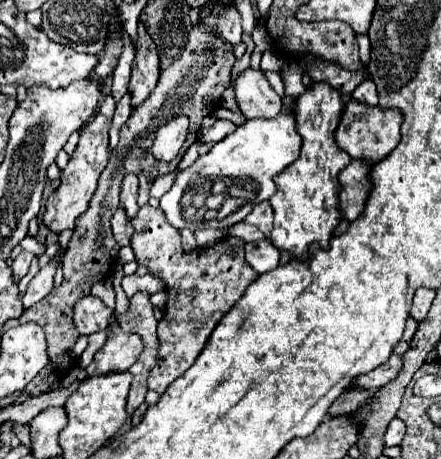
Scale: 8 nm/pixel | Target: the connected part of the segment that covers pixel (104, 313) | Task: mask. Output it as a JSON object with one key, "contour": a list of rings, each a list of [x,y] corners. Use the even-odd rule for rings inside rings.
{"contour":[[[84,296],[74,306],[74,324],[80,334],[92,334],[106,328],[112,320],[112,310],[96,296]]]}

